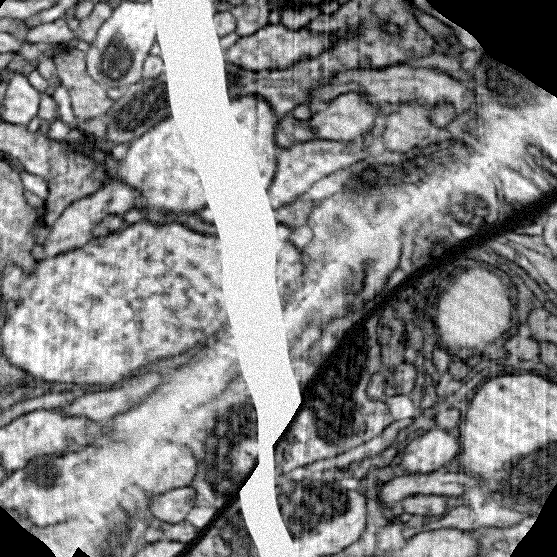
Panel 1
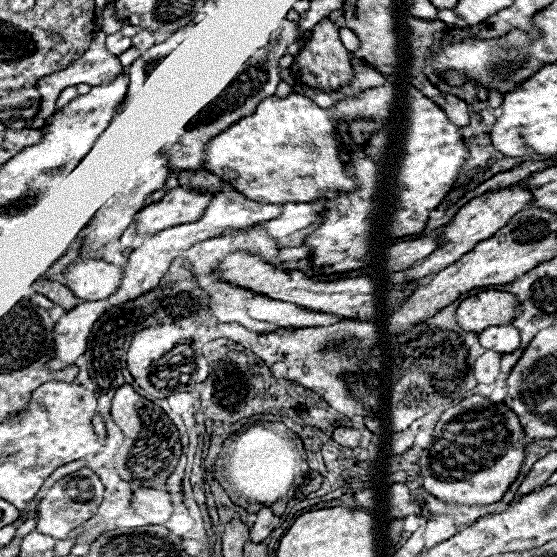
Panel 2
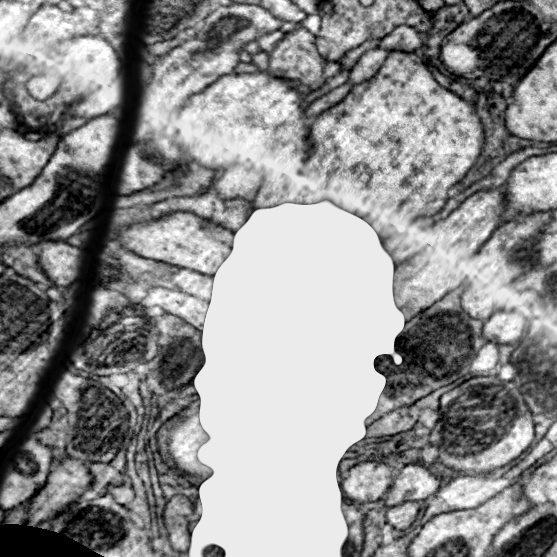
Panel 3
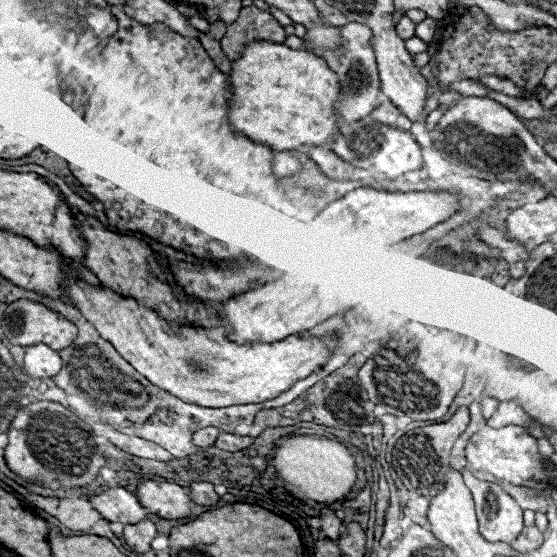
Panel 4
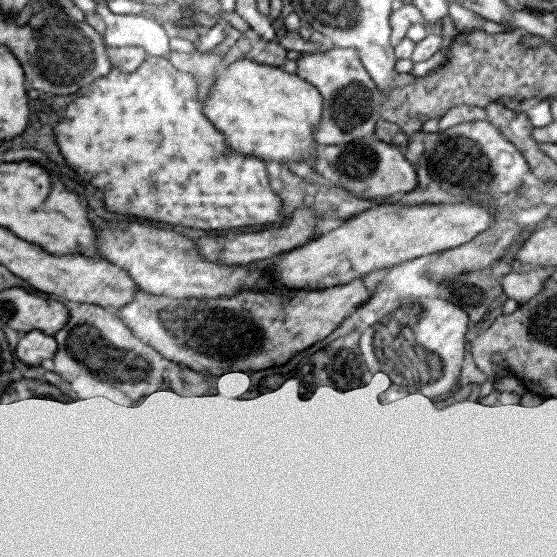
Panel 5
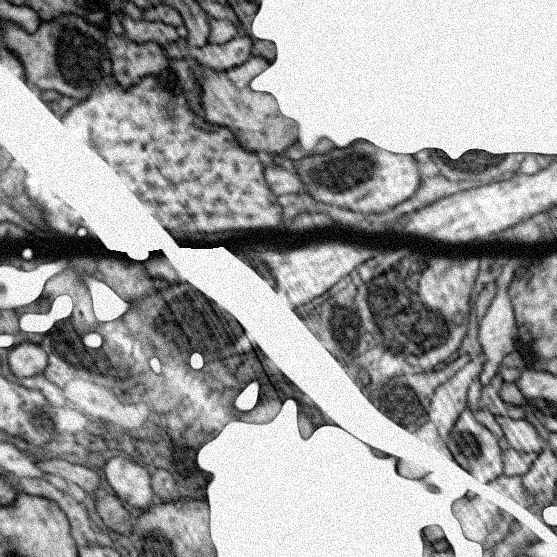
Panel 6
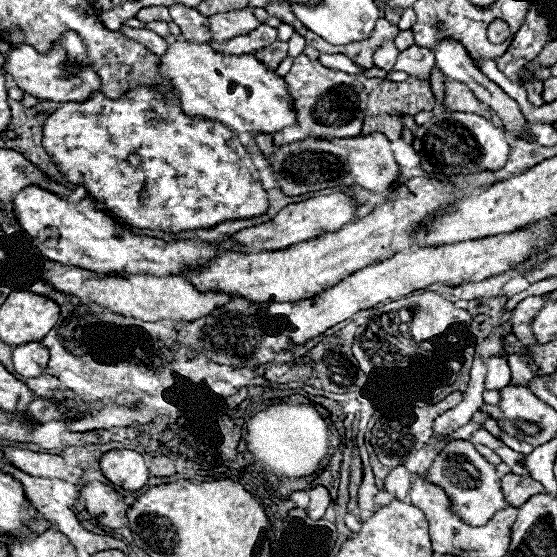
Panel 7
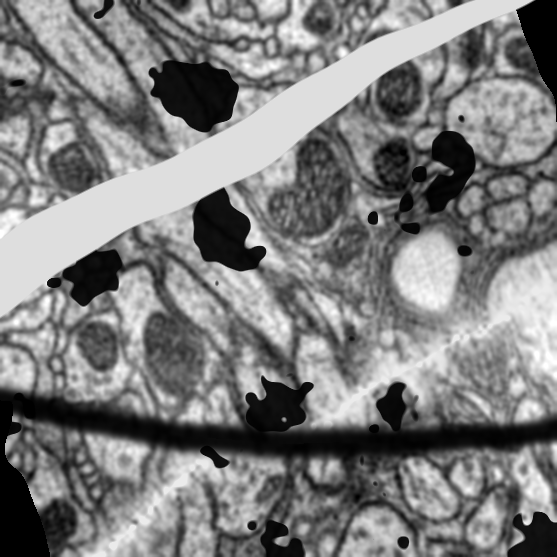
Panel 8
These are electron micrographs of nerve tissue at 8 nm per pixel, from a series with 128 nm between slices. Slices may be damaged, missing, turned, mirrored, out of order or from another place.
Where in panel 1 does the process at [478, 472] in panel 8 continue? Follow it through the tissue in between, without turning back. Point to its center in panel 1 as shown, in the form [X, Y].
[173, 507]

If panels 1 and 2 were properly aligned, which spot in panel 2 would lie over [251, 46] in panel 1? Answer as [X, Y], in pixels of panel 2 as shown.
[111, 79]

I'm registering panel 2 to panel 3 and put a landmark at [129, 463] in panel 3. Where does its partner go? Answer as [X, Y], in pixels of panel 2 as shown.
[194, 490]

